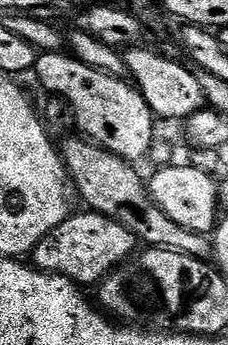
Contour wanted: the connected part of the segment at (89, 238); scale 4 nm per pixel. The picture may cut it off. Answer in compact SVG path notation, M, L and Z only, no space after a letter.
M92 211L74 212L55 231L51 231L33 248L31 261L46 273L58 273L77 282L78 286L96 286L105 280L119 265L134 256L139 242L127 227L115 223L115 219Z

